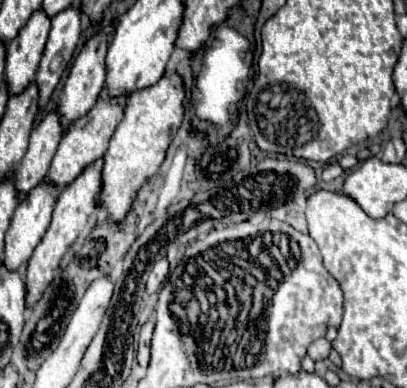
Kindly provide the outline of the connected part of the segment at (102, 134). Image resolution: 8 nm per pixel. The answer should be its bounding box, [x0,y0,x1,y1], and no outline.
[47,95,125,189]

